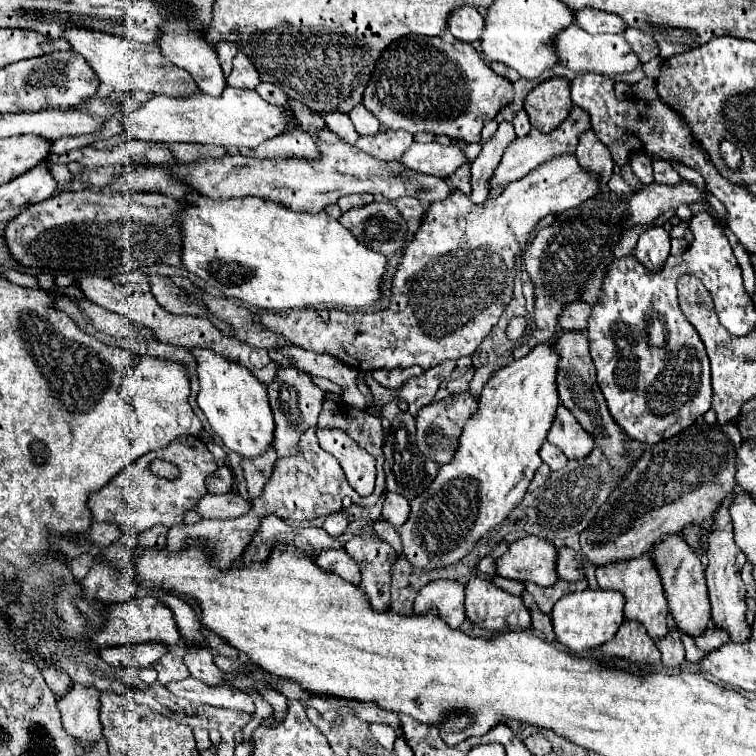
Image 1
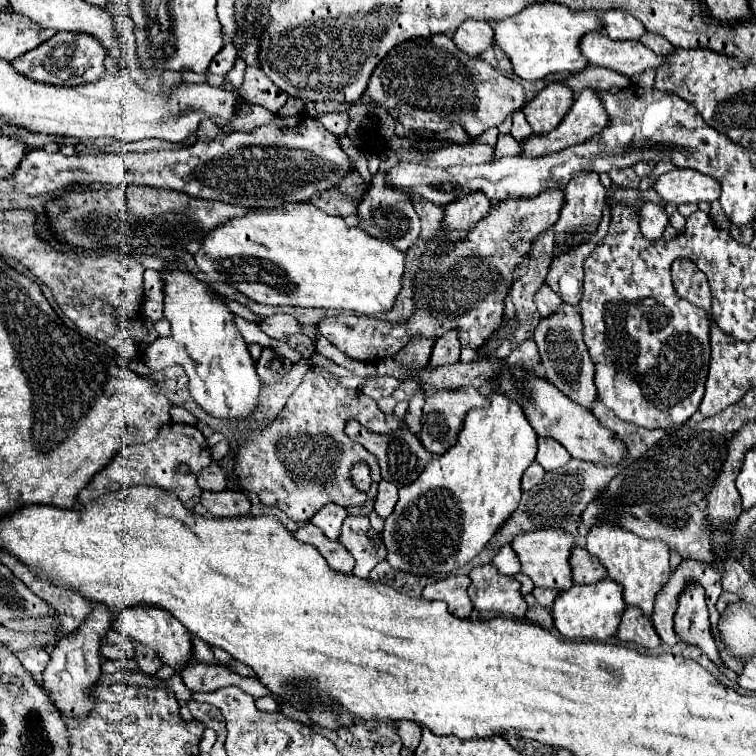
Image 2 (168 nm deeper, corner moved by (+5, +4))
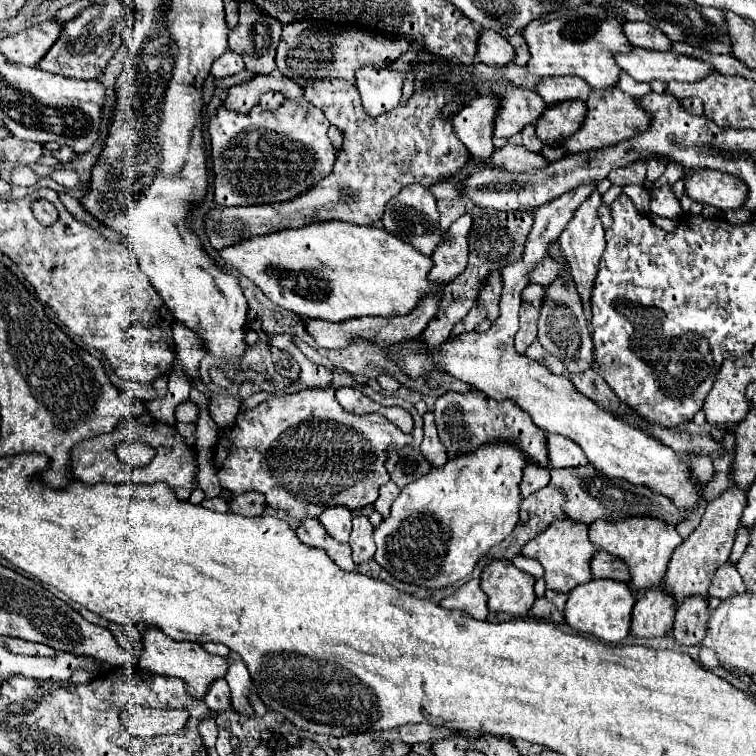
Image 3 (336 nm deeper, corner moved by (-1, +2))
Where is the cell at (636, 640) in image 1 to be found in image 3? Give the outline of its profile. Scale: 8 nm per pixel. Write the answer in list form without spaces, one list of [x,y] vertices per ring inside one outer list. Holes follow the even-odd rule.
[[[645,589],[637,593],[637,603],[633,607],[633,619],[631,619],[631,635],[635,637],[667,637],[673,627],[675,617],[675,605],[671,597],[663,595],[663,589]]]

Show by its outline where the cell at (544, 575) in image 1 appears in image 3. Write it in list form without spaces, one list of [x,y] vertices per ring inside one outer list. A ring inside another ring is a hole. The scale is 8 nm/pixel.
[[[563,519],[563,521],[551,523],[539,537],[531,539],[523,547],[521,555],[531,557],[531,559],[537,559],[543,565],[543,569],[545,569],[543,579],[547,583],[547,589],[569,593],[577,585],[591,581],[589,561],[591,561],[591,557],[593,557],[595,551],[597,551],[595,545],[591,545],[591,541],[587,537],[587,527],[585,525],[579,525],[577,521]]]

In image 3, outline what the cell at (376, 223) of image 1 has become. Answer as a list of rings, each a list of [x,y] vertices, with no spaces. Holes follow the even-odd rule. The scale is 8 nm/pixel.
[[[411,183],[407,187],[403,187],[401,193],[395,195],[393,201],[389,201],[385,205],[385,215],[383,215],[381,223],[387,233],[395,235],[401,241],[407,241],[423,255],[431,255],[443,239],[441,231],[439,231],[439,211],[435,207],[435,197],[431,195],[431,191],[427,187],[423,187],[419,183]]]

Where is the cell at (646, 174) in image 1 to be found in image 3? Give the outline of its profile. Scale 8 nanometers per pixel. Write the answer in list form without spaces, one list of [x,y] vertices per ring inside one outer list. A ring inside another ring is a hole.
[[[651,159],[647,161],[647,181],[653,183],[659,179],[659,175],[665,171],[665,163],[659,159]]]

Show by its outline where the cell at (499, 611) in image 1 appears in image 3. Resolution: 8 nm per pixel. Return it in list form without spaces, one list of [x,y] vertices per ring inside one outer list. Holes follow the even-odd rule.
[[[493,561],[481,573],[481,589],[489,597],[489,609],[513,617],[527,615],[535,601],[535,577],[519,571],[509,561]]]

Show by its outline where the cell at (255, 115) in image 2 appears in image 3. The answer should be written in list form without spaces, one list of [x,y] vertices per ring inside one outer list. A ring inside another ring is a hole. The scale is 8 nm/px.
[[[277,69],[269,75],[257,75],[253,81],[243,83],[243,85],[233,85],[229,87],[229,95],[225,99],[225,109],[237,111],[237,113],[248,113],[252,107],[258,104],[259,97],[267,91],[278,91],[289,97],[289,99],[297,99],[304,93],[303,87],[295,85],[293,81],[289,81],[287,77],[283,77],[283,73],[279,73]]]

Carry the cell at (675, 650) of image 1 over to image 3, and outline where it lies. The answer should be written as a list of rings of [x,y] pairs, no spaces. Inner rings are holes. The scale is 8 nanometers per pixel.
[[[729,487],[721,497],[717,497],[715,501],[707,505],[701,517],[701,525],[675,549],[669,561],[667,573],[665,573],[665,581],[663,581],[663,591],[673,597],[675,607],[681,607],[685,599],[693,595],[709,597],[707,591],[711,587],[715,571],[719,569],[719,565],[729,561],[729,551],[735,541],[735,531],[739,527],[739,519],[741,519],[745,505],[747,505],[745,491]]]

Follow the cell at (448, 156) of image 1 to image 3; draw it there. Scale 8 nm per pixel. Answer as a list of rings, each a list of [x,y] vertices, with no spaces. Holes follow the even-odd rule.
[[[507,143],[501,149],[495,149],[491,157],[483,159],[483,163],[511,171],[523,171],[523,169],[535,169],[539,165],[547,165],[541,153],[531,153],[523,145],[511,145],[511,143]]]

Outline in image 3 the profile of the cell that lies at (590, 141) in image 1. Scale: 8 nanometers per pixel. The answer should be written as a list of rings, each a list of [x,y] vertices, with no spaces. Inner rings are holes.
[[[595,189],[589,199],[585,199],[573,213],[571,221],[567,223],[565,231],[561,233],[559,237],[559,245],[561,245],[561,251],[563,251],[563,257],[567,259],[567,263],[571,265],[571,275],[573,275],[573,281],[577,285],[577,291],[583,299],[583,307],[585,307],[585,317],[591,321],[591,307],[589,307],[589,299],[591,299],[591,285],[595,281],[595,273],[597,273],[597,267],[599,267],[599,261],[601,261],[601,255],[605,251],[605,229],[601,225],[601,219],[599,219],[599,207],[601,207],[601,193]]]

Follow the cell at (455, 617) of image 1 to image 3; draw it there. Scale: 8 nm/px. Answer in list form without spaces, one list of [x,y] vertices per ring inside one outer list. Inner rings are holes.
[[[469,579],[461,587],[457,587],[453,595],[445,597],[439,605],[445,609],[459,609],[479,621],[487,617],[487,595],[483,595],[479,587],[479,579]]]

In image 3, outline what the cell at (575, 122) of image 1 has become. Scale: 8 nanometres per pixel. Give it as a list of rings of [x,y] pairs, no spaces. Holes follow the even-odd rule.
[[[617,87],[613,89],[593,89],[587,99],[587,117],[577,133],[573,133],[569,139],[563,141],[563,151],[577,153],[587,151],[603,145],[613,145],[615,141],[623,141],[631,137],[631,133],[639,133],[639,129],[647,129],[647,113],[635,105],[637,99],[621,93]]]

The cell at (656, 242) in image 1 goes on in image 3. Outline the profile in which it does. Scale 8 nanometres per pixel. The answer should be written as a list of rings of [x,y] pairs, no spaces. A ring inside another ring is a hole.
[[[661,187],[661,189],[655,189],[653,195],[651,195],[651,213],[657,215],[657,217],[679,217],[681,211],[681,205],[679,201],[675,199],[671,187]]]

